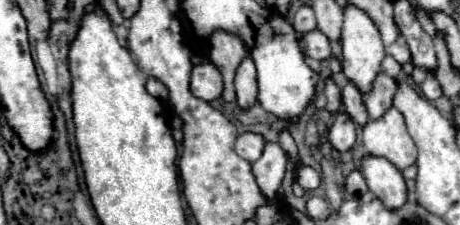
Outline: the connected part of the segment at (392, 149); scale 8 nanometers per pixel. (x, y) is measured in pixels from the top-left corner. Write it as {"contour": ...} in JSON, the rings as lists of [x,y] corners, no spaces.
{"contour":[[[395,106],[363,128],[363,144],[369,154],[389,160],[399,170],[413,166],[417,158],[417,146],[405,128],[403,114]]]}

